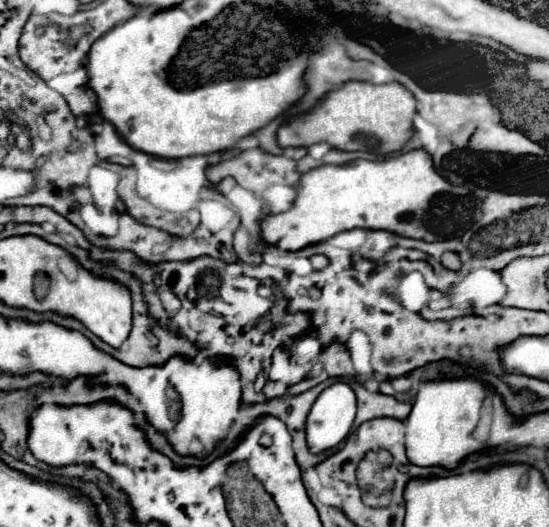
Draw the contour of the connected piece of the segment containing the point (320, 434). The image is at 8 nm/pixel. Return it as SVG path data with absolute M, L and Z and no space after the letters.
M347 383L327 387L311 407L305 423L307 447L311 453L323 453L337 447L355 419L355 393Z

